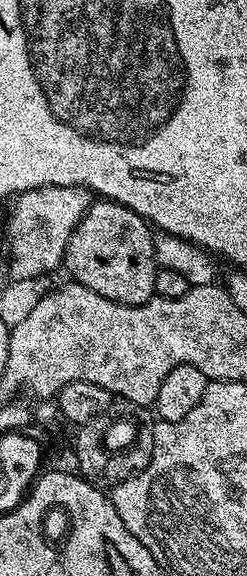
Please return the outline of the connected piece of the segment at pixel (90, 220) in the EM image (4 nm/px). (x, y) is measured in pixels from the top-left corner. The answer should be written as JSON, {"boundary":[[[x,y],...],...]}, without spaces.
{"boundary":[[[107,200],[93,201],[66,244],[63,265],[75,281],[127,306],[141,306],[155,295],[156,243],[149,223],[130,208]]]}

